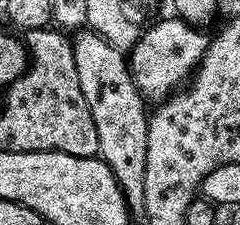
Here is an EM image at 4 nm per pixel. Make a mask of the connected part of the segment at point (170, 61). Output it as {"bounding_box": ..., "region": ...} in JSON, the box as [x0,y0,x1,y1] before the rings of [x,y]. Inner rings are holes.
{"bounding_box":[128,18,210,102],"region":[[[180,18],[161,20],[142,31],[137,45],[128,53],[129,72],[139,92],[150,101],[161,102],[178,86],[190,79],[191,73],[201,63],[202,56],[209,48],[210,37],[204,36],[200,27],[188,24]]]}

